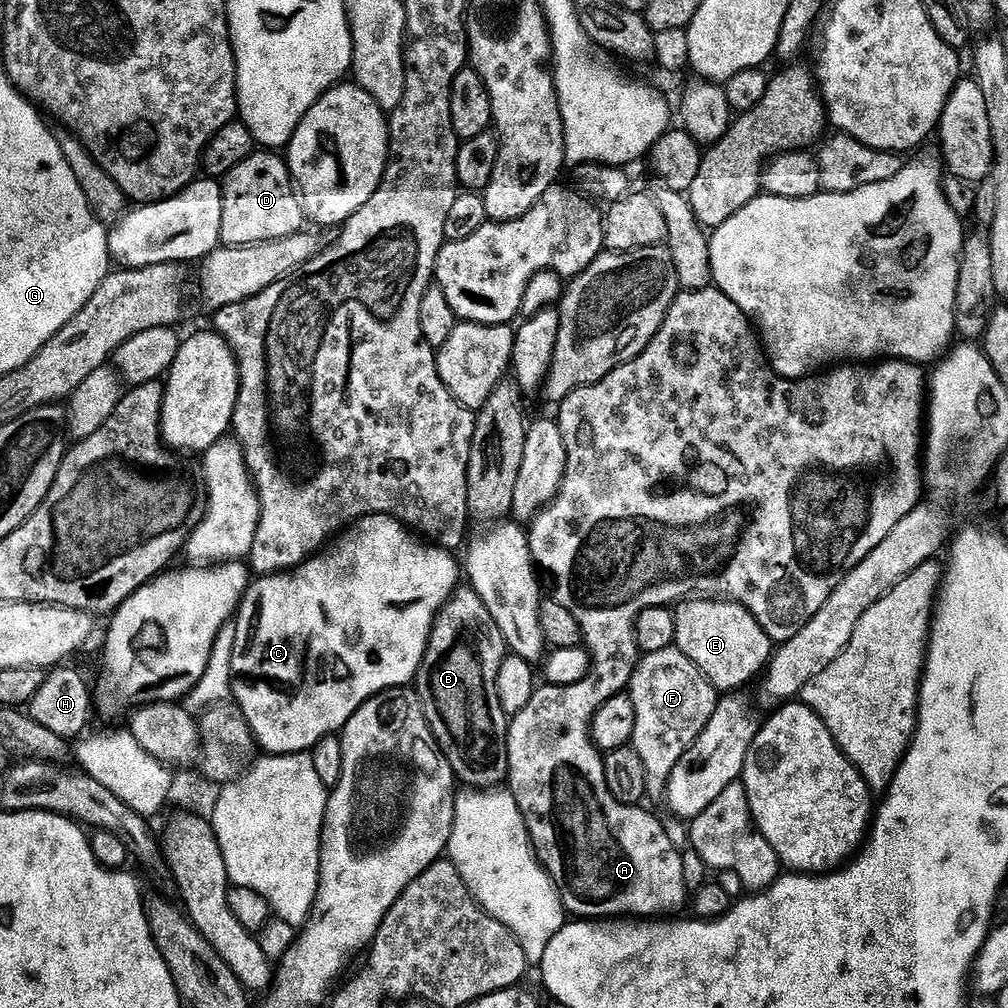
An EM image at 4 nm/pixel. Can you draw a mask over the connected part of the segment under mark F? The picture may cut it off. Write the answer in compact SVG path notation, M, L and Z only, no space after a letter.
M673 646L666 650L650 652L639 657L632 676L630 695L637 722L630 746L642 760L646 774L648 796L663 797L668 779L678 762L688 752L690 741L696 740L710 722L718 703L718 689Z

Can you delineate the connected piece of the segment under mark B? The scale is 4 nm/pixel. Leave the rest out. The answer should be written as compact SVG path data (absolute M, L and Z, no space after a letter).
M457 587L432 624L414 695L457 781L469 788L492 790L508 778L510 717L498 698L498 674L505 655L504 635L486 602L471 587Z

